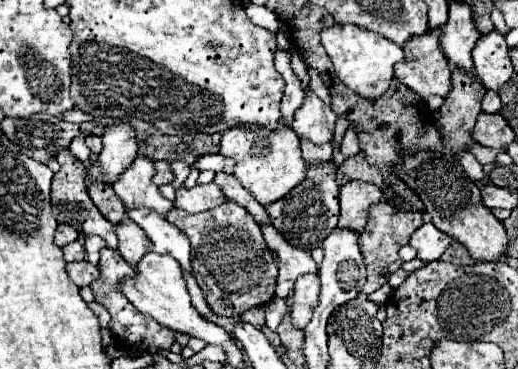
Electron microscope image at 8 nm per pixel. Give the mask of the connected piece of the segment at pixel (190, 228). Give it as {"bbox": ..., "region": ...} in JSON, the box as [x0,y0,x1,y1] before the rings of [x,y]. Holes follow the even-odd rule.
{"bbox":[165,201,277,317],"region":[[[227,201],[215,209],[209,209],[205,213],[195,213],[195,215],[173,207],[169,211],[169,215],[165,215],[165,217],[173,225],[177,225],[181,231],[185,231],[185,235],[191,239],[191,267],[193,267],[197,285],[201,287],[205,301],[213,313],[229,317],[229,315],[233,315],[233,311],[237,311],[237,315],[243,315],[247,309],[267,305],[273,299],[277,265],[273,261],[271,249],[267,247],[267,243],[261,235],[261,227],[255,223],[255,219],[243,207],[239,207],[233,201]],[[221,299],[229,299],[229,303],[233,303],[233,311],[225,311],[225,307],[221,307]]]}

